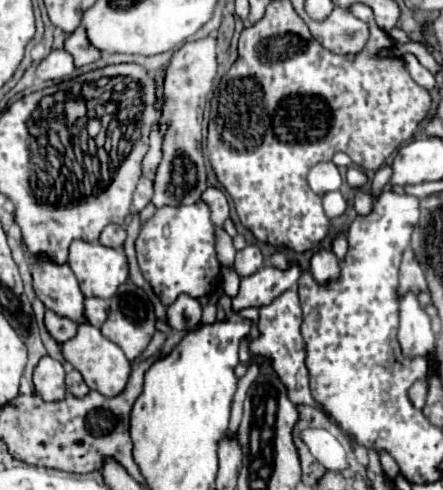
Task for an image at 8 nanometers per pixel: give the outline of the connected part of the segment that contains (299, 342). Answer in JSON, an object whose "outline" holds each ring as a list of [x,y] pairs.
{"outline":[[[287,289],[281,293],[277,299],[273,299],[269,305],[259,307],[259,337],[251,341],[251,353],[267,359],[273,367],[273,371],[279,375],[281,383],[287,387],[287,397],[295,405],[313,405],[315,401],[311,399],[309,391],[309,369],[305,365],[305,341],[301,335],[301,323],[303,323],[303,311],[301,311],[301,301],[295,289]]]}

